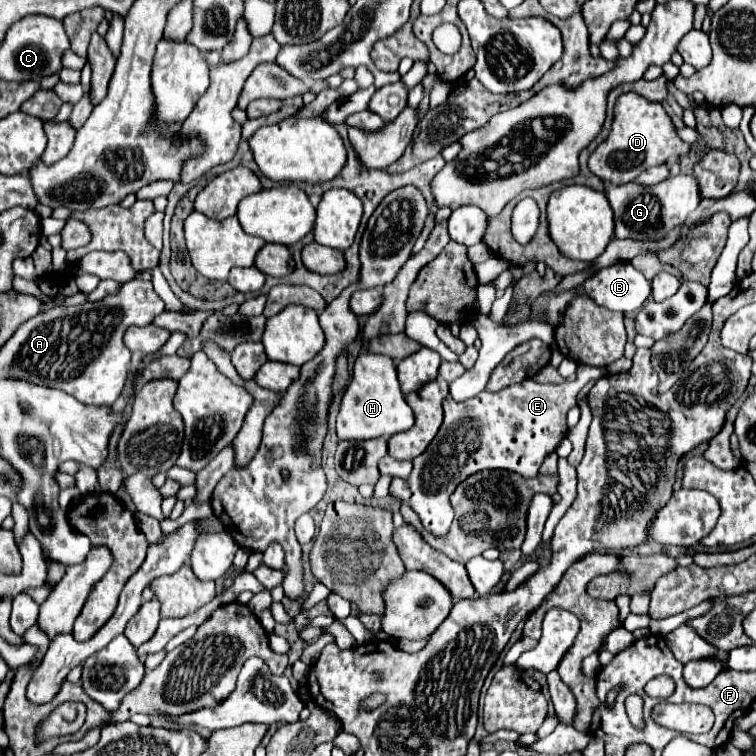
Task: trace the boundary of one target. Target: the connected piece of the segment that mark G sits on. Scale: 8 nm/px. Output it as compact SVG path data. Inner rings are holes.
M692 175L668 177L658 185L642 187L640 183L614 185L606 183L604 193L614 211L614 235L616 239L636 239L636 241L658 241L666 237L672 229L680 227L688 215L700 205L698 183Z

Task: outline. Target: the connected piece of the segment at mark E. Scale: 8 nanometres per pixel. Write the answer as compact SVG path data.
M524 379L498 393L482 391L480 395L454 401L446 397L444 423L428 449L414 459L410 477L392 481L392 495L406 501L422 519L424 527L434 535L446 535L454 519L450 505L452 491L472 473L484 469L506 469L522 477L536 477L542 461L550 455L568 433L566 413L578 403L576 395L584 383L542 385L534 379Z

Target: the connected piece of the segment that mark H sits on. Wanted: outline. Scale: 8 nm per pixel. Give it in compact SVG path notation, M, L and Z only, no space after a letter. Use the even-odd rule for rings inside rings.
M368 351L360 353L352 369L352 379L340 401L340 411L336 417L338 439L374 439L380 435L406 431L412 425L414 415L400 391L394 361L386 355L374 355Z

